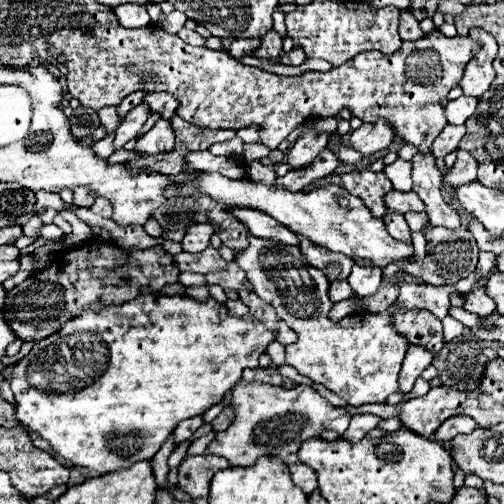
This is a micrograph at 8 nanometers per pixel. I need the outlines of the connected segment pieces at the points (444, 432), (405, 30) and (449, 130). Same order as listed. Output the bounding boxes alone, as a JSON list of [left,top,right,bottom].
[[436,416,476,440],[398,12,424,40],[432,124,466,158]]

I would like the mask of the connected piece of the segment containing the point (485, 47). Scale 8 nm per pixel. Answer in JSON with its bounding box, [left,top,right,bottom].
[460,28,498,98]

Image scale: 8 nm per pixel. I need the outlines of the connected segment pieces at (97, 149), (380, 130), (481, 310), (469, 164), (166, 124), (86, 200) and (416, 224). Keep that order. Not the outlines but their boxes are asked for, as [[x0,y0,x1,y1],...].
[[92,131,115,158],[350,120,394,156],[464,288,496,316],[444,150,476,194],[136,118,174,154],[74,188,94,208],[404,212,428,232]]

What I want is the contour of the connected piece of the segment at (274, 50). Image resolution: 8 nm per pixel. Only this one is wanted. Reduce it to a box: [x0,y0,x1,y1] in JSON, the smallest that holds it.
[254,28,282,58]

